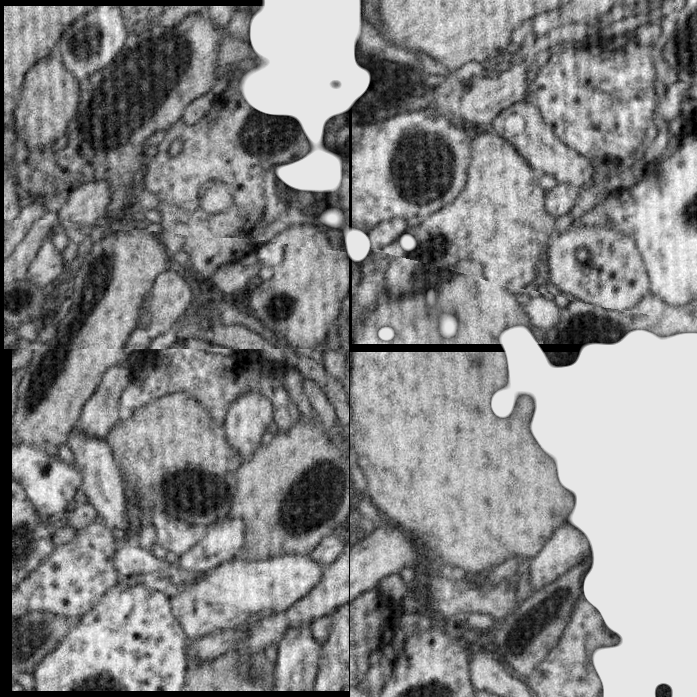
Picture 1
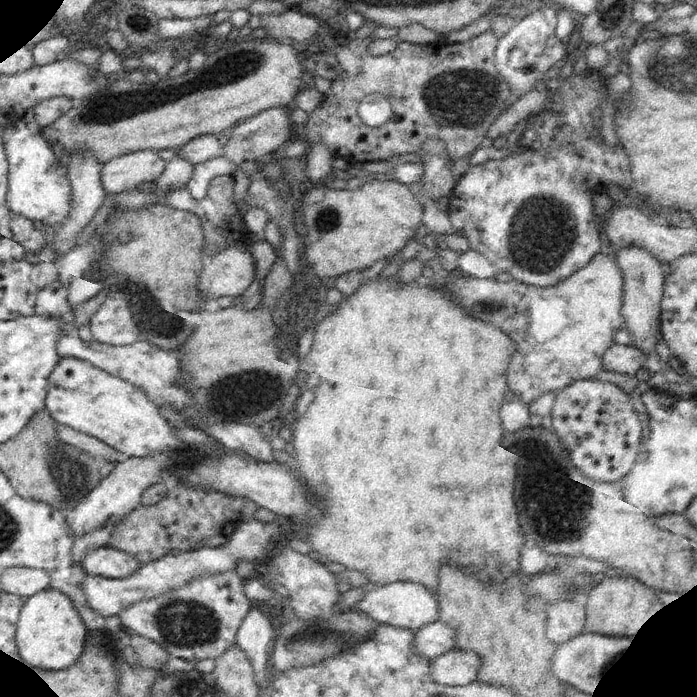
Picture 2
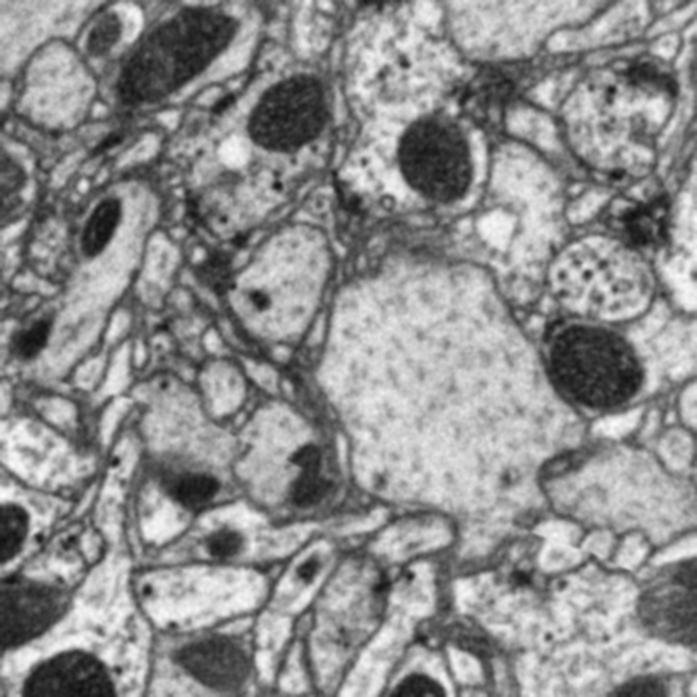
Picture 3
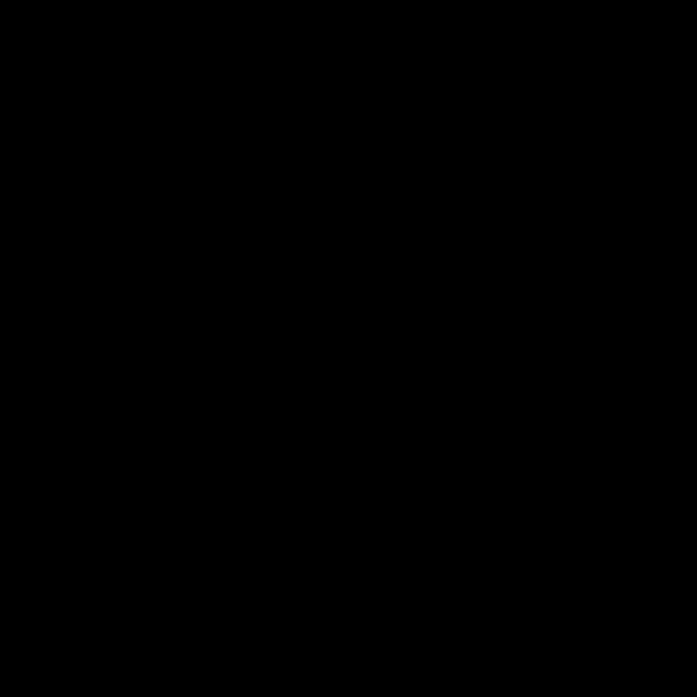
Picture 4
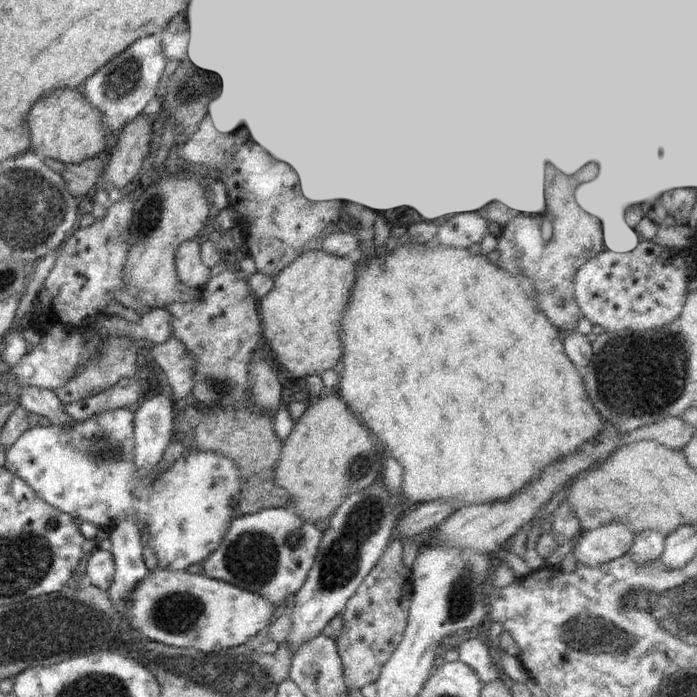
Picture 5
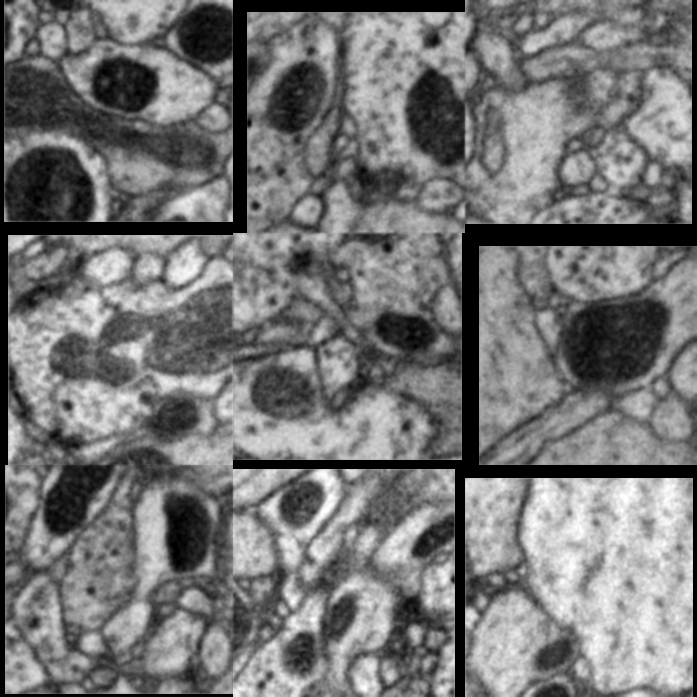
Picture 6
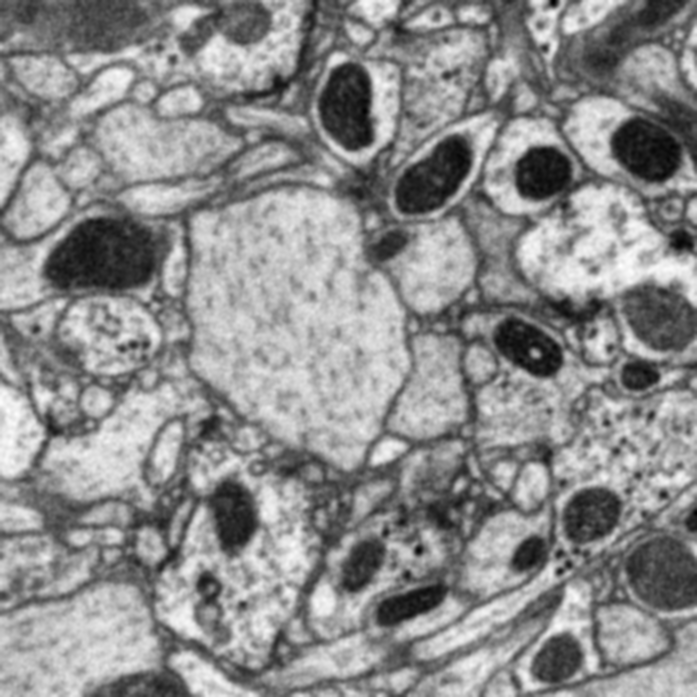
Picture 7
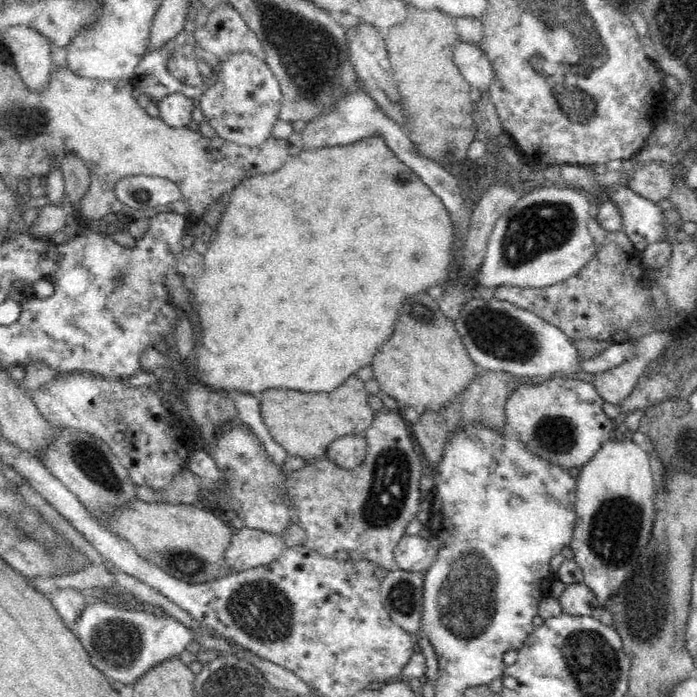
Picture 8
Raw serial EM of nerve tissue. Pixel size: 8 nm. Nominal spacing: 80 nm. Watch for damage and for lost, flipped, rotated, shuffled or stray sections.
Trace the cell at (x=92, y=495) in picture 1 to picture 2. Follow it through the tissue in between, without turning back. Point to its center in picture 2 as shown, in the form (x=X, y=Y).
(x=88, y=194)

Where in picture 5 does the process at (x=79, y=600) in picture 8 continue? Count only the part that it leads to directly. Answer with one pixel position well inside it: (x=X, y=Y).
(x=175, y=45)

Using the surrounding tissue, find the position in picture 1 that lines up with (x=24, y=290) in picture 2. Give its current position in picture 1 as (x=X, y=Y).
(x=91, y=568)

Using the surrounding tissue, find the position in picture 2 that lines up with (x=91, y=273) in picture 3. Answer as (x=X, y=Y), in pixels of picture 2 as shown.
(x=211, y=94)

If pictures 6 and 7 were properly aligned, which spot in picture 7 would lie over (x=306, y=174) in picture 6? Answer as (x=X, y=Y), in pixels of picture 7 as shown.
(x=376, y=489)

